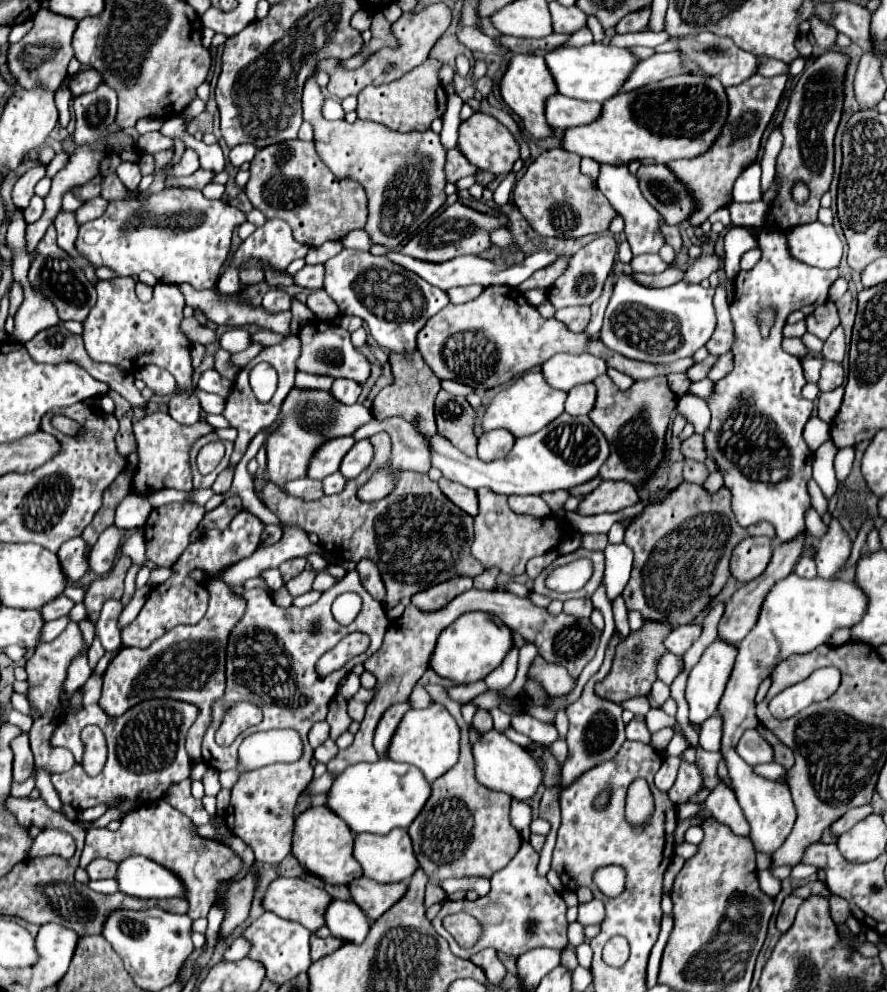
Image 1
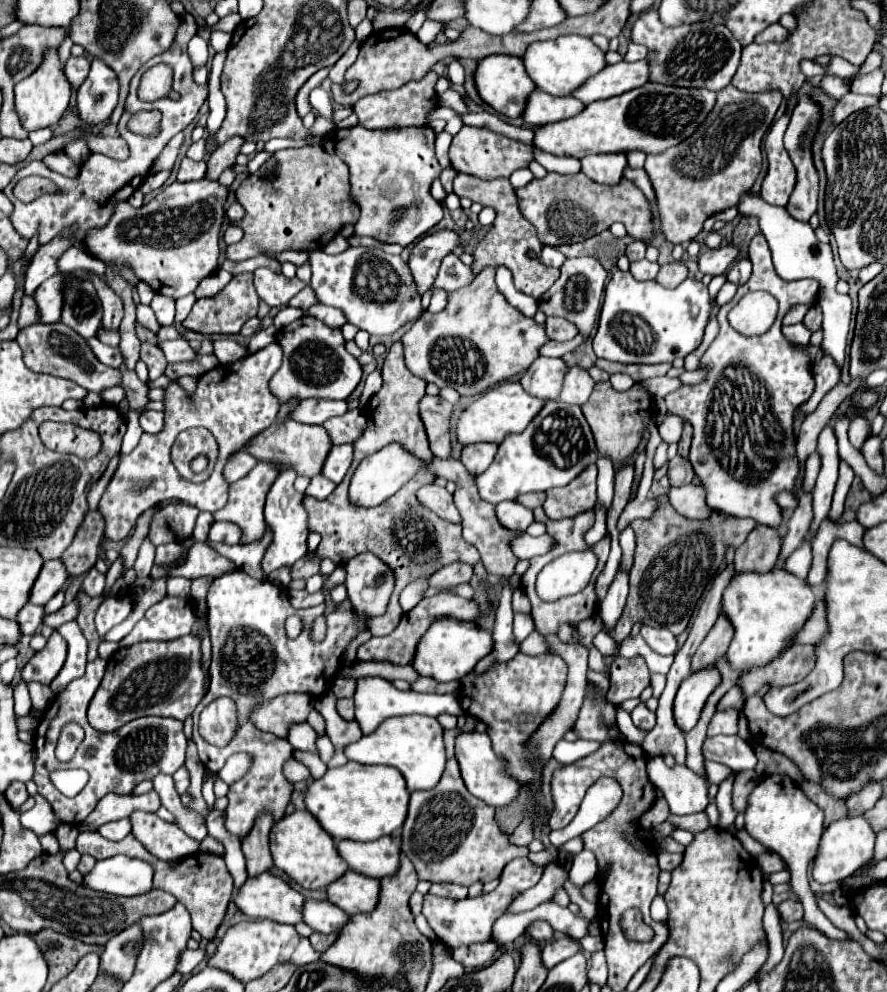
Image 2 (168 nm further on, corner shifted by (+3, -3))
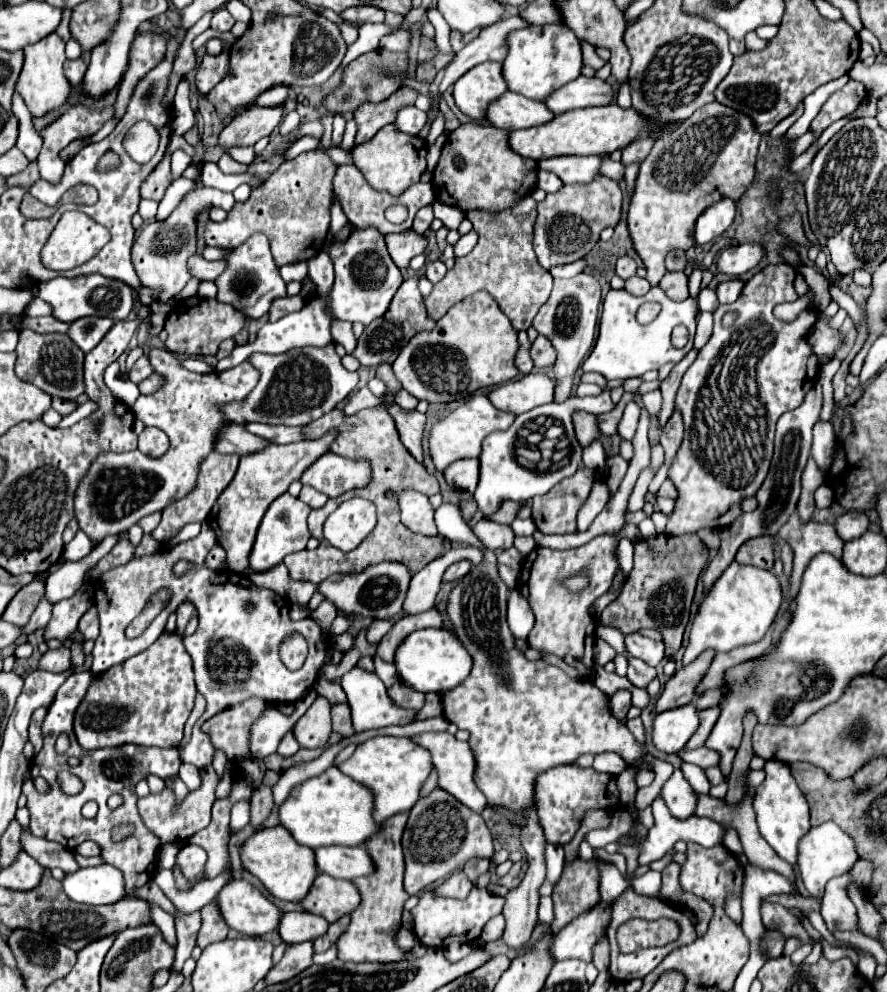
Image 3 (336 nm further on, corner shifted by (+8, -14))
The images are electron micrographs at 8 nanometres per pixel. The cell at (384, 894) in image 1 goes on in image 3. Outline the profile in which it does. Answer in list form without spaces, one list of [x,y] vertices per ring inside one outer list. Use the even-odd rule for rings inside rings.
[[[319,874],[315,878],[315,884],[299,904],[305,912],[323,916],[331,924],[359,906],[359,892],[347,880]]]

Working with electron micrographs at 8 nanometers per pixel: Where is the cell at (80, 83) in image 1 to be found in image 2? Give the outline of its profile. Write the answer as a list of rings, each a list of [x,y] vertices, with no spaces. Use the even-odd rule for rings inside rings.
[[[82,55],[82,57],[70,57],[64,73],[66,73],[66,79],[70,81],[72,89],[78,89],[86,81],[88,71],[90,71],[90,61]]]

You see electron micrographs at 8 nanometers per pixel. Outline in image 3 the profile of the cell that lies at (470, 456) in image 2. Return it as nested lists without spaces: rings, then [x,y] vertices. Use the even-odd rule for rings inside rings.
[[[477,458],[457,460],[445,468],[443,476],[449,486],[465,492],[475,492],[479,480],[479,460]]]

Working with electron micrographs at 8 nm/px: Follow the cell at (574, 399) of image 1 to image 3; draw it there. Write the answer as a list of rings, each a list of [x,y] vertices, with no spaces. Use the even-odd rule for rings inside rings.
[[[579,274],[569,280],[557,278],[553,282],[553,292],[551,292],[549,300],[541,306],[539,314],[533,320],[533,328],[539,334],[543,334],[545,338],[549,338],[551,346],[557,352],[557,360],[553,364],[553,372],[557,378],[557,386],[555,386],[557,402],[563,402],[569,398],[569,394],[573,390],[573,376],[579,370],[585,356],[591,352],[599,304],[601,304],[601,286],[593,276]]]

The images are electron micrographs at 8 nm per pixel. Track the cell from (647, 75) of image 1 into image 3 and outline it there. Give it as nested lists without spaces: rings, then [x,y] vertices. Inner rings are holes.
[[[579,76],[577,80],[571,80],[557,88],[555,92],[551,92],[551,96],[543,100],[543,104],[547,104],[547,108],[551,108],[553,114],[563,114],[575,108],[605,106],[611,102],[611,94],[613,90],[607,82],[595,76],[593,78]]]

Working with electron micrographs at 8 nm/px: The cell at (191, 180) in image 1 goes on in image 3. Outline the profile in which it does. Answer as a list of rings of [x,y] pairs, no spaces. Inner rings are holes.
[[[259,104],[247,106],[239,112],[229,126],[219,136],[219,142],[225,150],[233,146],[253,146],[259,138],[269,136],[283,118],[283,106],[263,108]]]

